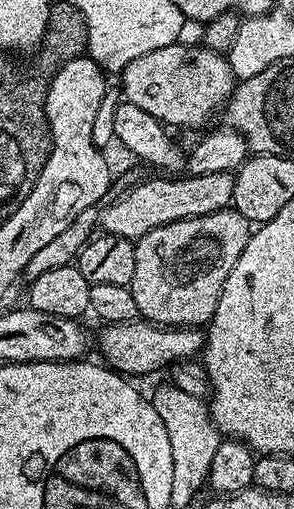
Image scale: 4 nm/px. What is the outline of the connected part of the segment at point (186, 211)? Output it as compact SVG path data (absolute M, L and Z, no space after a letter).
M232 171L213 174L178 175L176 178L157 178L161 180L142 179L134 188L120 193L117 201L99 216L99 224L108 235L122 236L131 241L171 222L187 218L199 218L207 214L222 212L230 207L235 194L236 175Z

